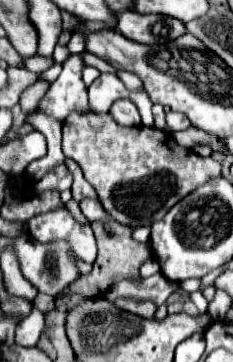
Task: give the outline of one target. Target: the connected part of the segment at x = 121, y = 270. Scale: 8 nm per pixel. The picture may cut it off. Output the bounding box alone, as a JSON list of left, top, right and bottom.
[65,222,151,296]

